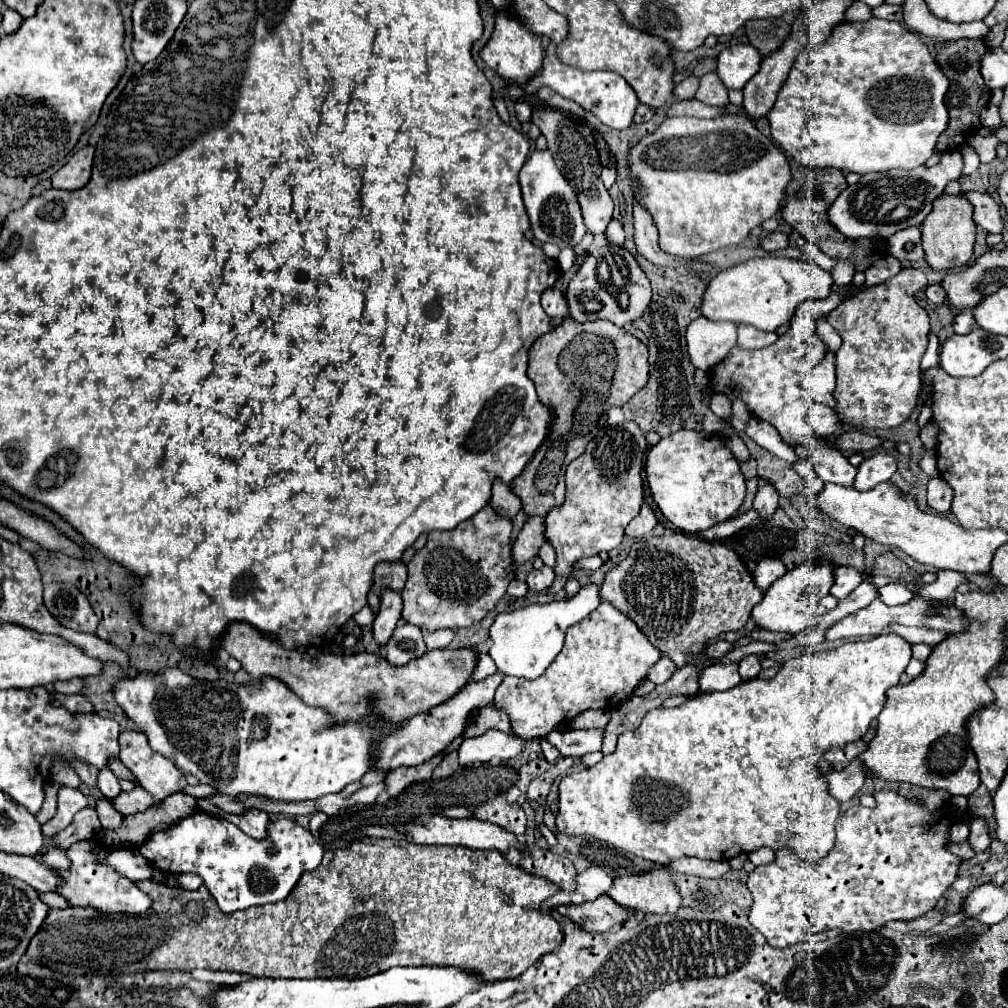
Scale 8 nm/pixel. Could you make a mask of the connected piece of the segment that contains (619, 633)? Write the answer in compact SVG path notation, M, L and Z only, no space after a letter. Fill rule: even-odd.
M601 601L601 605L587 615L581 623L575 623L573 627L569 627L569 631L565 633L565 645L561 649L561 653L557 655L557 659L547 667L545 675L541 675L539 679L533 681L525 681L525 679L517 679L517 677L505 677L495 693L495 703L497 707L505 709L513 731L521 737L543 737L549 731L553 731L559 723L571 721L577 713L583 713L587 709L607 709L611 711L613 707L617 707L617 703L621 703L621 699L629 697L635 689L635 685L647 677L647 671L661 659L661 651L657 651L657 647L653 647L645 635L641 635L639 627L621 611L617 611L613 605L609 605L607 601Z

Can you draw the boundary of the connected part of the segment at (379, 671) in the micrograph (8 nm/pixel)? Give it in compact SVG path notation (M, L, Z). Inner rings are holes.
M231 623L221 639L221 647L235 657L241 667L251 675L255 683L263 677L281 679L303 703L331 711L337 725L359 723L363 719L381 719L373 731L377 739L391 735L407 719L417 713L425 713L447 699L451 699L461 687L471 681L471 673L477 665L477 649L437 649L427 651L423 657L409 661L407 665L391 665L387 659L373 653L355 655L321 655L312 658L308 653L287 651L277 641L263 637L249 623Z

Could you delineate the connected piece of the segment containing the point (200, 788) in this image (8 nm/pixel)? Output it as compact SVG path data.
M187 785L187 787L183 789L183 793L195 797L195 799L201 799L201 797L207 797L207 793L209 793L209 795L211 795L211 793L217 793L217 789L215 789L213 785L197 785L197 787Z

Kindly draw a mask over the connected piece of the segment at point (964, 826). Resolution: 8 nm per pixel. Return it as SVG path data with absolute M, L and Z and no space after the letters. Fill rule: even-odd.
M967 821L953 823L953 831L949 831L949 841L951 843L965 843L967 837L969 837L969 823Z

